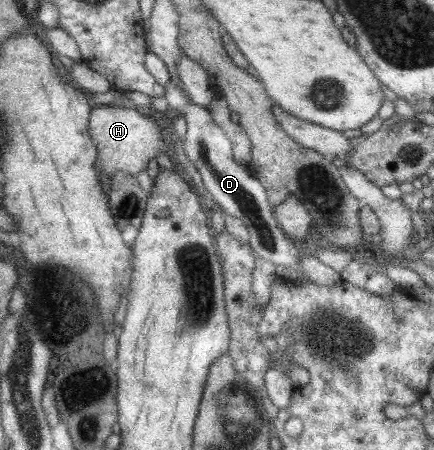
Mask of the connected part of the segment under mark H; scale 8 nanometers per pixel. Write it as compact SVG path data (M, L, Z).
M97 105L90 110L87 134L91 138L98 151L95 168L98 175L102 171L110 178L115 171L125 174L137 175L140 170L145 170L148 160L156 157L156 154L171 152L172 144L166 147L163 142L161 131L153 123L153 113L144 112L134 106Z

